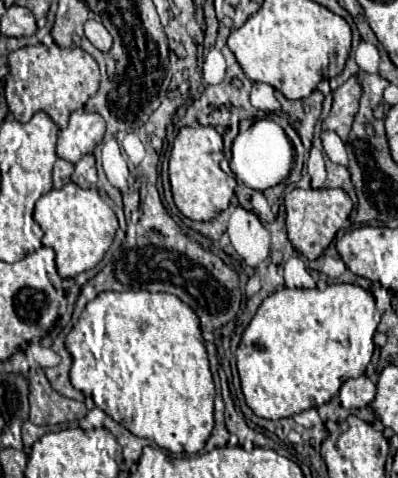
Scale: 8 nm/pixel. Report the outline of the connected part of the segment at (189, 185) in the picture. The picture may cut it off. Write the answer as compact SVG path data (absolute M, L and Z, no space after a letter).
M200 125L200 127L182 127L178 131L170 151L168 173L170 173L174 203L188 219L210 221L230 205L236 179L220 169L222 159L224 159L223 137L214 127Z

